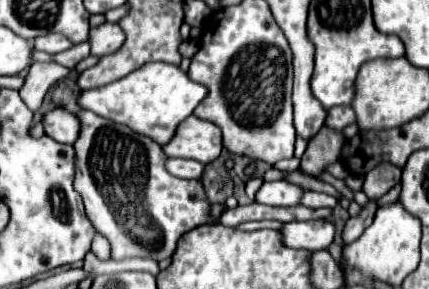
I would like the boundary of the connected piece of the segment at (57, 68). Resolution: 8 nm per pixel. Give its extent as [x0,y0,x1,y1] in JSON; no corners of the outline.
[19,63,71,111]

